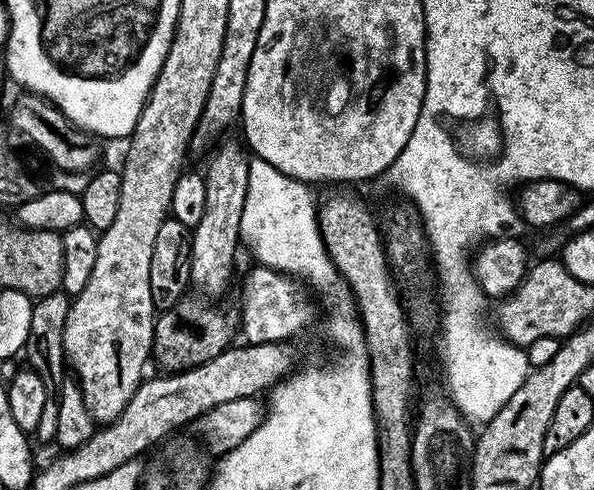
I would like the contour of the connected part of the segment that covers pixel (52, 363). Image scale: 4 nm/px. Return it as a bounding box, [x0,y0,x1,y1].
[26,290,72,444]

